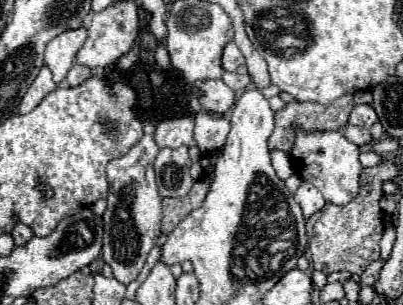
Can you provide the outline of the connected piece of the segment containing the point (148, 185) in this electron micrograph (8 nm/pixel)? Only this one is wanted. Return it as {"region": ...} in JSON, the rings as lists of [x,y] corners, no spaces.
{"region":[[[144,121],[144,137],[136,143],[126,155],[110,161],[106,167],[106,175],[110,181],[108,193],[108,209],[104,211],[104,245],[102,257],[114,271],[114,277],[128,285],[142,271],[148,251],[158,243],[162,233],[162,197],[158,195],[158,185],[154,179],[154,159],[160,151],[154,139],[156,121]]]}

